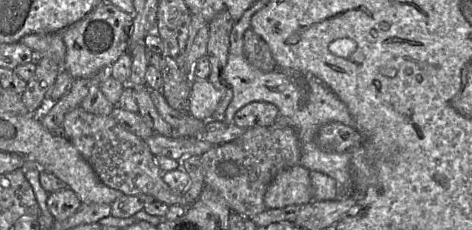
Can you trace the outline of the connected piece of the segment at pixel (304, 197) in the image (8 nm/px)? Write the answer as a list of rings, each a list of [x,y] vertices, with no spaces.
[[[296,165],[279,172],[264,195],[267,208],[308,204],[313,200],[309,169]]]

